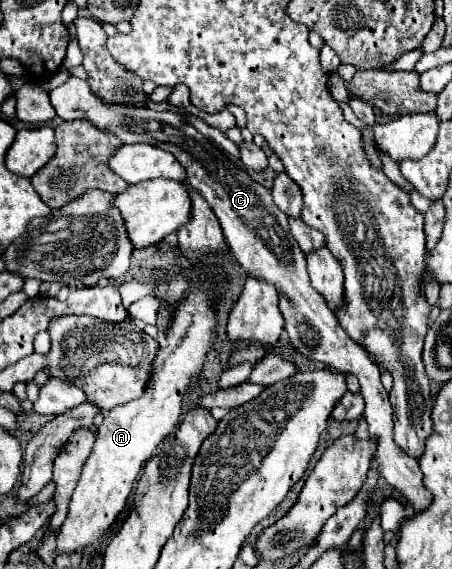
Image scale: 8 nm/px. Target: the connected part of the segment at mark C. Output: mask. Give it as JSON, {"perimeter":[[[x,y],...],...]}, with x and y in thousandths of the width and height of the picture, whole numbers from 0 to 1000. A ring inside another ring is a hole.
{"perimeter":[[[157,134],[144,148],[108,162],[113,183],[135,211],[192,211],[219,228],[250,232],[272,253],[334,253],[369,264],[392,278],[392,285],[414,302],[414,320],[436,330],[436,337],[458,351],[485,394],[493,401],[493,415],[511,432],[520,453],[538,467],[538,475],[569,489],[573,496],[595,496],[613,503],[617,513],[617,545],[631,559],[631,580],[644,594],[648,612],[697,636],[719,643],[763,650],[790,661],[799,675],[799,696],[808,699],[803,731],[816,742],[816,763],[834,777],[834,822],[843,837],[865,851],[892,875],[905,882],[914,900],[940,896],[958,872],[936,854],[936,833],[927,826],[923,808],[892,798],[883,784],[869,777],[869,721],[861,707],[861,692],[847,682],[838,661],[838,647],[816,633],[803,608],[794,608],[781,594],[763,587],[750,573],[741,552],[723,541],[715,520],[688,506],[679,485],[679,453],[657,432],[657,422],[639,408],[635,380],[604,359],[600,337],[551,313],[551,306],[515,281],[507,281],[493,267],[485,267],[449,236],[440,236],[427,221],[409,218],[400,204],[383,197],[343,197],[325,186],[277,186],[277,183],[237,183],[223,176],[188,141]]]}

